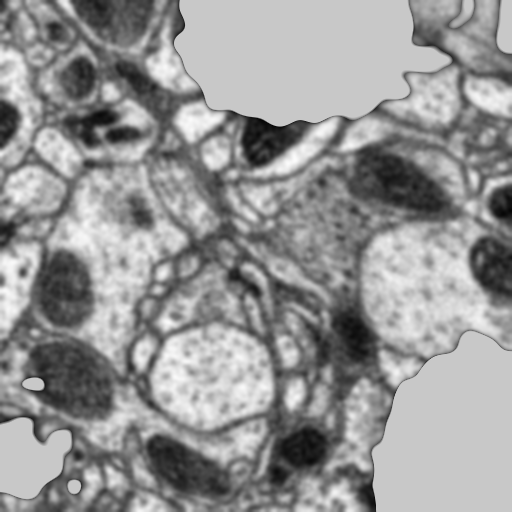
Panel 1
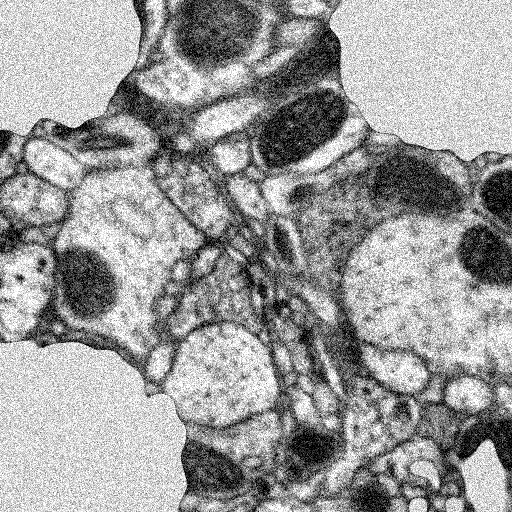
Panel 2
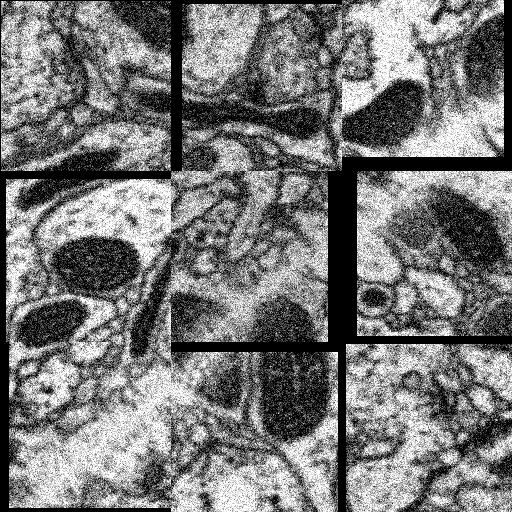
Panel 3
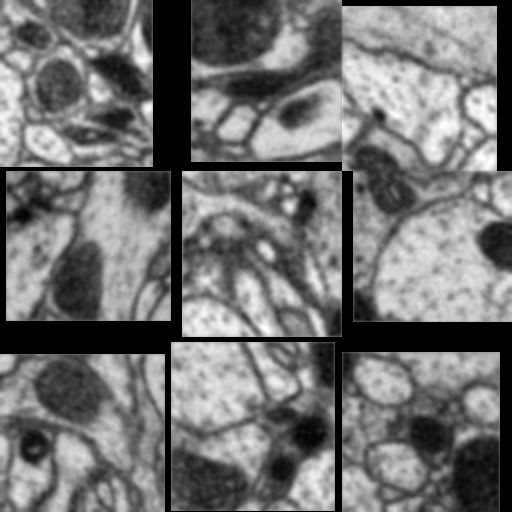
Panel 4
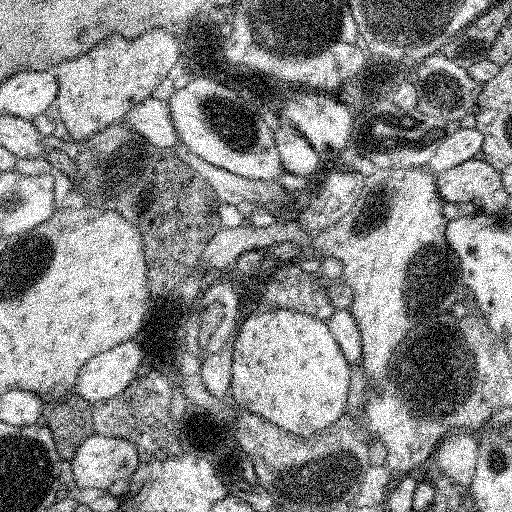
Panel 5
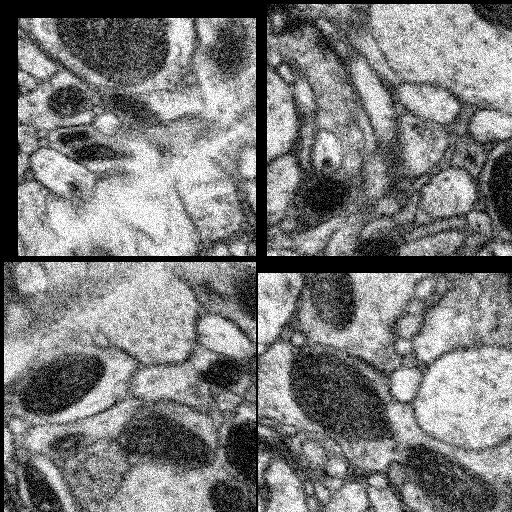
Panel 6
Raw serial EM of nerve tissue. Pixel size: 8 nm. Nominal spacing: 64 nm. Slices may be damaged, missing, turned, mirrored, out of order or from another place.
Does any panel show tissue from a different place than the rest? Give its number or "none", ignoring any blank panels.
3

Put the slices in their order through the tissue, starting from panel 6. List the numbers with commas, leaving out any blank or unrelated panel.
6, 2, 1, 5, 4

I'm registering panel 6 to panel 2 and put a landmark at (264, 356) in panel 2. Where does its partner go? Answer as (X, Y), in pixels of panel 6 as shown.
(280, 89)

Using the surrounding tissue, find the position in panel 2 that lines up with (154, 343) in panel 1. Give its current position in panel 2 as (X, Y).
(176, 339)

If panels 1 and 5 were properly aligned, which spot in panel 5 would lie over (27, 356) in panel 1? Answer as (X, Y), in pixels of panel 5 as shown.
(467, 337)

